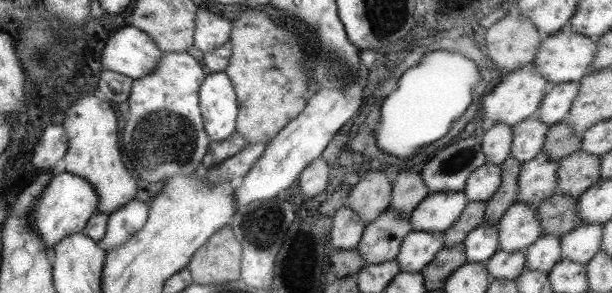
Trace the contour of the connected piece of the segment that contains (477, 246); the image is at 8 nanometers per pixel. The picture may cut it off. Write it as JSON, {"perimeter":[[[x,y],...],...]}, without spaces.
{"perimeter":[[[482,222],[478,227],[467,232],[460,246],[467,262],[484,263],[498,250],[498,243],[496,225]]]}

